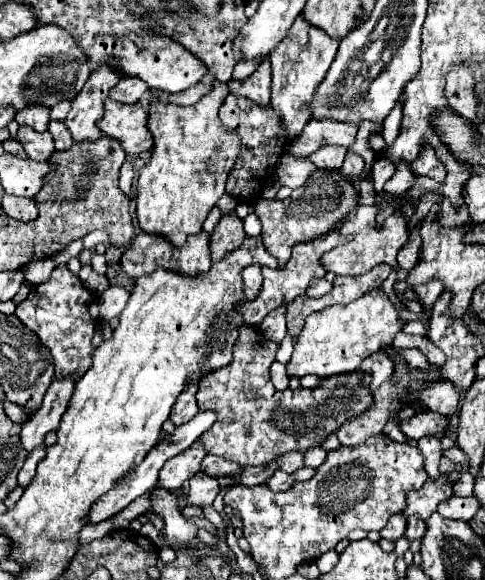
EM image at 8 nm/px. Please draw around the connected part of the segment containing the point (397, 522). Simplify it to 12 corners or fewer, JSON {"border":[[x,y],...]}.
{"border":[[403,513],[389,519],[381,537],[397,541],[403,537],[407,519]]}

